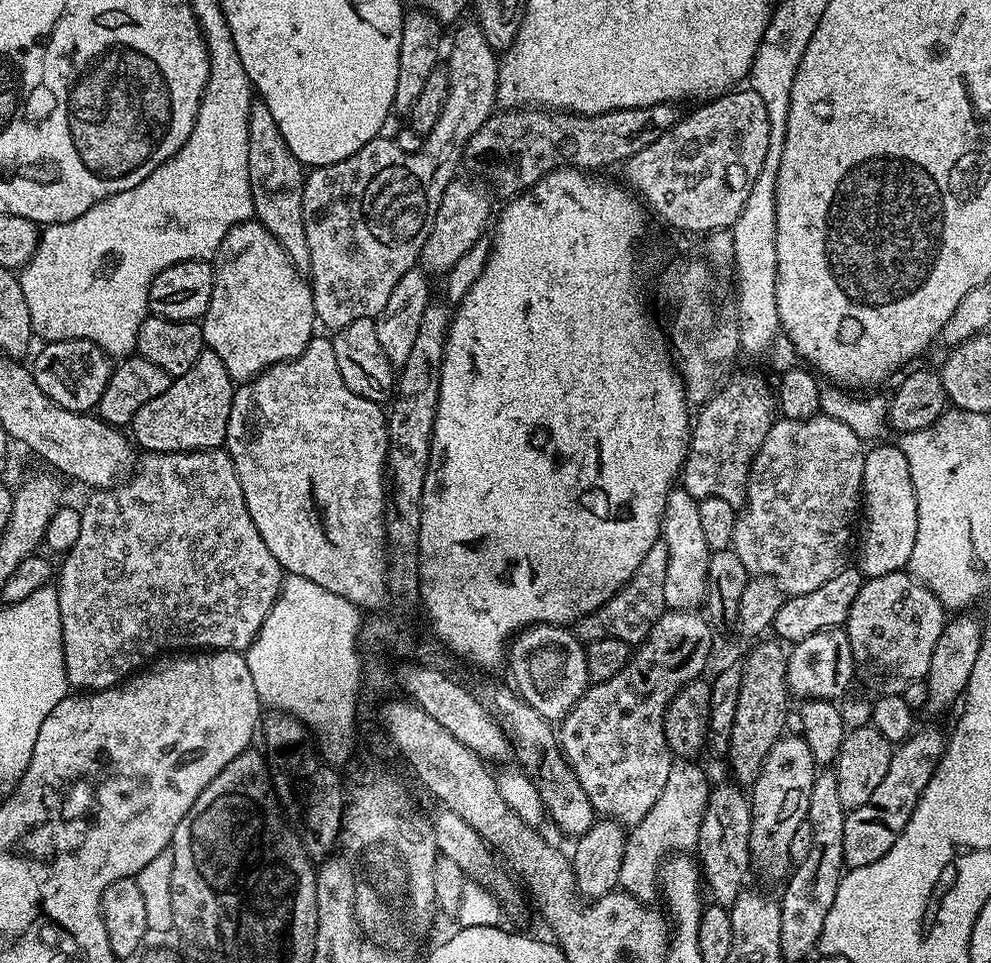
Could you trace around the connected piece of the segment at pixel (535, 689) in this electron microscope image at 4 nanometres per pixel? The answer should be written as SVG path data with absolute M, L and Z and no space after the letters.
M534 624L517 632L510 644L510 664L512 660L511 683L520 699L550 722L563 720L590 686L584 650L585 645L568 626Z

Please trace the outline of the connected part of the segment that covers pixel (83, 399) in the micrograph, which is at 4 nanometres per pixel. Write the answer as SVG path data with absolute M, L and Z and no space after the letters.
M54 340L43 347L36 361L30 364L38 386L50 399L58 402L58 406L71 412L91 413L112 377L114 364L108 353L89 340Z

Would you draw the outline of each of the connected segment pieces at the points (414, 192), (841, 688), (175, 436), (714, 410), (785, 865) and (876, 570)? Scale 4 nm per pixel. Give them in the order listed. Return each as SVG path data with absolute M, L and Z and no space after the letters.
M463 24L452 36L452 49L446 52L446 67L452 83L446 106L442 106L442 114L438 122L434 122L434 130L426 134L421 152L406 154L398 150L391 139L377 138L366 142L366 146L350 154L350 158L342 158L342 162L333 164L321 164L307 173L302 194L302 214L306 246L310 246L310 283L316 319L329 330L350 326L350 322L358 322L358 318L379 316L386 302L390 302L390 294L394 286L398 286L398 278L402 278L406 270L417 267L420 248L426 238L430 238L442 194L457 175L456 167L464 160L470 138L474 138L474 134L478 134L478 130L482 130L493 112L497 111L496 91L500 69L497 49L486 42L486 34L482 34L479 24Z
M843 627L823 628L810 638L802 638L791 645L788 652L788 690L793 697L809 700L832 700L843 697L857 675L850 638Z
M206 350L196 359L194 366L186 370L186 374L175 377L164 393L158 394L158 398L150 398L150 402L134 414L130 425L131 439L139 447L141 444L144 452L201 452L207 448L220 448L226 438L226 422L230 422L233 391L234 382L226 366L222 366L222 358Z
M738 372L705 404L699 405L697 412L700 413L697 416L695 413L694 416L692 435L688 441L688 457L684 459L682 473L682 487L695 500L702 501L707 497L723 498L736 509L743 507L748 496L749 466L778 416L773 385L768 385L762 377L755 376L752 372Z
M785 734L766 754L758 778L750 785L750 803L752 821L750 822L749 850L751 863L764 876L772 880L783 881L793 867L790 858L790 842L798 831L798 826L808 818L810 810L810 790L814 782L818 765L810 746L806 746L803 735Z
M895 443L880 444L877 448L869 447L864 454L864 487L862 489L862 520L865 520L864 533L859 533L858 544L860 540L860 561L858 567L865 577L873 577L899 572L908 568L908 559L914 550L914 542L918 534L918 502L914 494L914 482L910 482L910 462L906 462L906 454Z

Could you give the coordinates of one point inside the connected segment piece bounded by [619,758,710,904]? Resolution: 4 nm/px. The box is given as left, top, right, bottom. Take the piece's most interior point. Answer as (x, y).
(672, 827)

